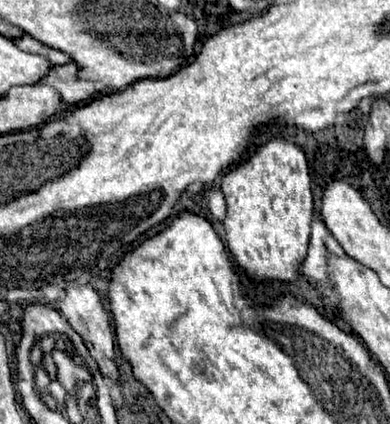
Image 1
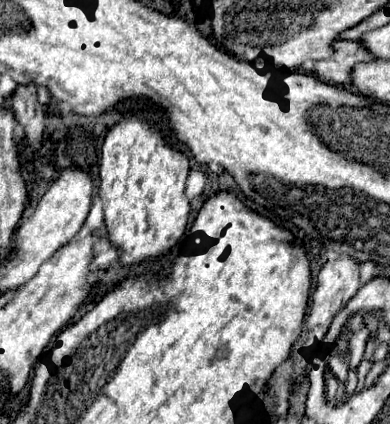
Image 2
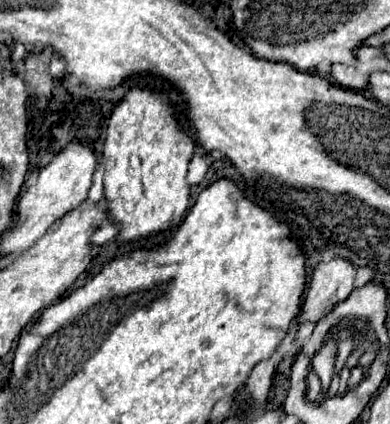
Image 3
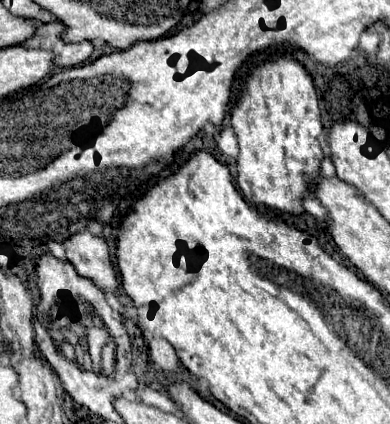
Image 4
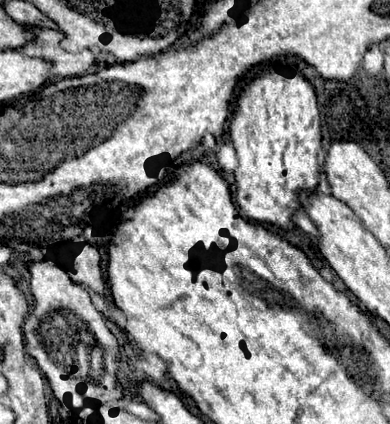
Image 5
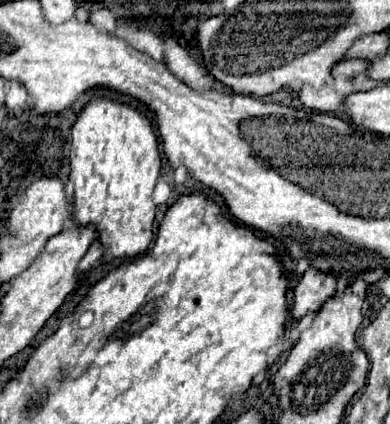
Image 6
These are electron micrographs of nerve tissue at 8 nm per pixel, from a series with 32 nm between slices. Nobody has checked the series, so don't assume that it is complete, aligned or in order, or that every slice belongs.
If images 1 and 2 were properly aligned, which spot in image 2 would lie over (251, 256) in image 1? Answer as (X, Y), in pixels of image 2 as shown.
(163, 243)

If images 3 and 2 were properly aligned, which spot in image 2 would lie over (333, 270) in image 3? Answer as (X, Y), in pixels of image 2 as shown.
(340, 266)

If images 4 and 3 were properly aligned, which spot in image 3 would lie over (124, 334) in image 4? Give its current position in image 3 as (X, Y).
(300, 356)

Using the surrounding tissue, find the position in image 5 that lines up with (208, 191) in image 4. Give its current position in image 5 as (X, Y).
(206, 206)

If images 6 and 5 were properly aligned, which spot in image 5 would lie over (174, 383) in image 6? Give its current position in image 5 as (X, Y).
(218, 345)

